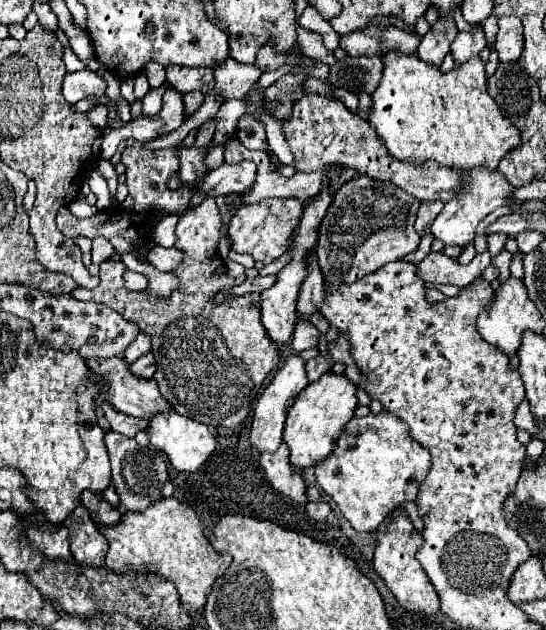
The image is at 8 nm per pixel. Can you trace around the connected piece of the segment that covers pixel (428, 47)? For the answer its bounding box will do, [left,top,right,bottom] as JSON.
[416,17,458,65]

